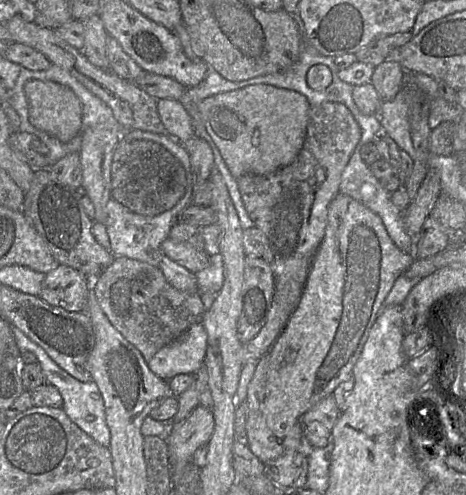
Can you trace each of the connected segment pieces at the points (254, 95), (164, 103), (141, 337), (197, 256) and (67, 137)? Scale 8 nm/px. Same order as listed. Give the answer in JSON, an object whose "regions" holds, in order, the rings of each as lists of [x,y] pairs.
{"regions":[[[[257,84],[208,97],[197,105],[197,109],[228,170],[238,179],[245,174],[272,173],[294,162],[305,141],[310,106],[298,92]]],[[[157,100],[157,110],[167,134],[180,144],[195,136],[192,119],[179,100]]],[[[115,257],[113,263],[92,280],[92,291],[110,323],[128,342],[140,351],[146,363],[162,347],[179,338],[193,324],[202,322],[205,312],[199,291],[179,291],[168,283],[157,265],[128,257]]],[[[167,238],[161,244],[160,250],[163,255],[194,274],[210,264],[210,257],[204,250],[197,250],[187,242]]],[[[29,80],[25,85],[30,123],[63,143],[77,139],[82,130],[82,106],[75,93],[53,81]]]]}

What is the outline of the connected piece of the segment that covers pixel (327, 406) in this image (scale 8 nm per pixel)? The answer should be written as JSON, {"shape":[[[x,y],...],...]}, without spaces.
{"shape":[[[331,394],[303,414],[302,424],[305,431],[318,436],[331,437],[332,429],[338,417],[339,409]]]}

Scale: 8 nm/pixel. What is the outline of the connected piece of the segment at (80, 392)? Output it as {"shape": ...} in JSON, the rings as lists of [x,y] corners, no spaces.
{"shape":[[[12,327],[14,340],[19,349],[19,352],[31,352],[39,361],[42,371],[44,373],[46,382],[55,386],[63,399],[63,406],[61,409],[68,415],[72,422],[74,422],[81,430],[93,438],[97,443],[102,446],[109,447],[111,441],[111,434],[106,423],[105,406],[98,388],[98,385],[92,380],[90,382],[81,382],[65,370],[63,370],[38,344],[32,341],[20,329]]]}

